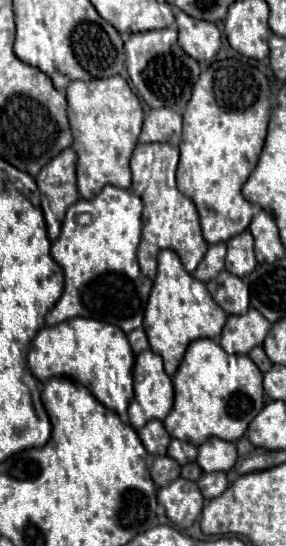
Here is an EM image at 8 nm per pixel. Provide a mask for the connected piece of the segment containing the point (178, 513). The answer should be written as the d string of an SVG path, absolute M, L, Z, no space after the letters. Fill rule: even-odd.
M178 478L172 484L158 490L158 502L166 508L166 516L178 528L190 528L200 516L204 498L194 482Z

